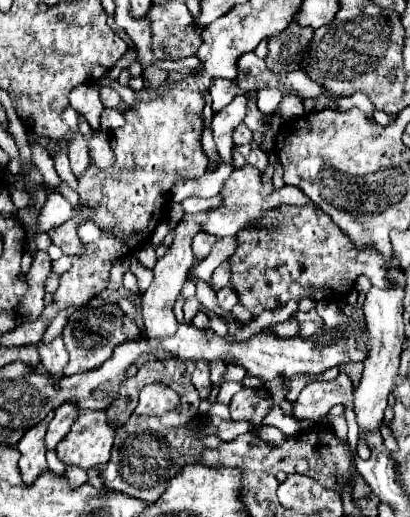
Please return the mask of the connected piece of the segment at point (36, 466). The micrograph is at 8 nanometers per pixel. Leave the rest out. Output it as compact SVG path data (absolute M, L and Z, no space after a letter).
M52 413L42 423L34 425L28 433L24 433L24 437L16 445L18 451L22 453L18 467L24 477L24 483L32 483L32 479L36 479L36 475L40 475L40 471L44 471L48 467L44 437L46 437L46 429L48 429L50 419L52 419Z

